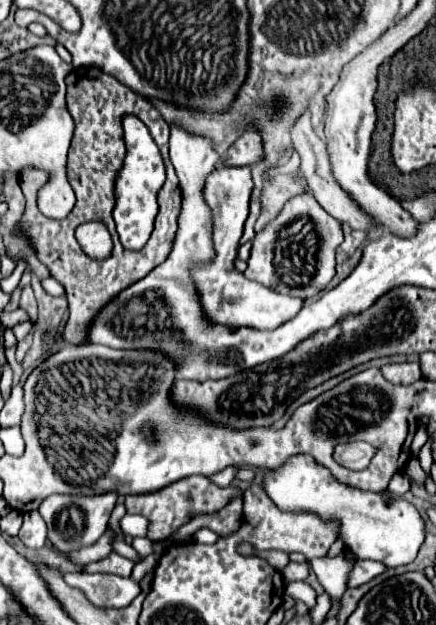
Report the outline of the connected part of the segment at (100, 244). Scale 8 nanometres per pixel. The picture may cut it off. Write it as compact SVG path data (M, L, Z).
M86 222L78 226L76 236L80 236L82 250L86 250L92 258L106 258L112 252L112 238L100 222Z

